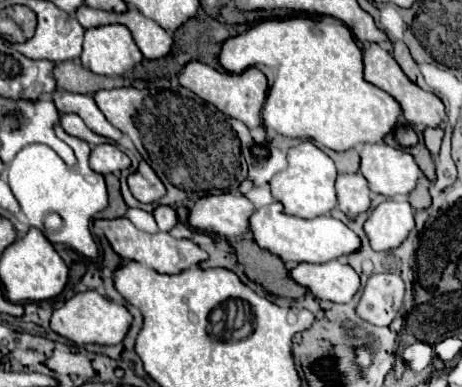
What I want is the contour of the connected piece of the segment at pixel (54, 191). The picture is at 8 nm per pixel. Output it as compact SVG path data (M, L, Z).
M57 124L55 126L55 134L71 146L71 150L75 150L77 156L77 170L67 168L63 164L63 160L59 160L59 156L47 148L45 144L31 144L25 146L15 160L9 164L7 168L7 182L9 188L13 190L21 212L25 218L21 218L21 222L25 222L29 228L35 226L39 230L43 230L43 218L49 212L57 212L63 218L63 228L57 232L57 238L53 236L53 242L61 242L65 246L71 246L81 257L87 260L93 260L100 255L98 244L96 243L91 232L89 232L89 222L91 218L103 210L107 206L107 188L105 188L105 180L101 174L93 172L89 168L89 144L65 134L65 130Z

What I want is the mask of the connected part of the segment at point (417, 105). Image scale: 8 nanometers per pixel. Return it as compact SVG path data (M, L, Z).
M371 44L365 52L363 52L363 64L365 64L365 80L371 82L373 86L385 90L387 94L391 94L403 108L403 116L417 124L417 126L439 126L445 118L445 108L443 108L443 102L431 94L431 92L425 92L421 90L417 84L413 84L405 72L399 68L399 64L393 60L393 56L383 50L379 44Z

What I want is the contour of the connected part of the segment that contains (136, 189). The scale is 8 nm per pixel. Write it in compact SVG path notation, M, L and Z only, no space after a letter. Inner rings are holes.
M153 172L153 180L127 180L131 194L139 200L139 202L155 202L165 194L163 182L157 178L157 174Z

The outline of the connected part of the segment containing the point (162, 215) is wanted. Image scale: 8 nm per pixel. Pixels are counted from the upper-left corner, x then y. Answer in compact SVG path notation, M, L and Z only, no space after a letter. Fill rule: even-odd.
M157 206L153 210L153 218L155 218L159 230L165 230L165 232L169 232L177 224L177 214L171 206Z

